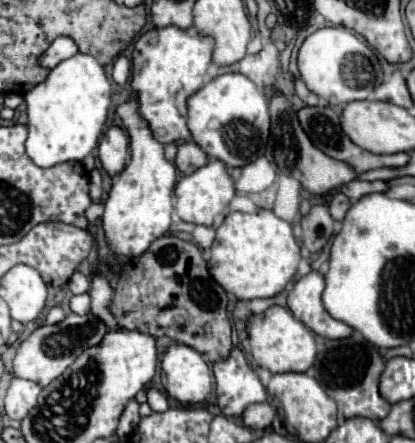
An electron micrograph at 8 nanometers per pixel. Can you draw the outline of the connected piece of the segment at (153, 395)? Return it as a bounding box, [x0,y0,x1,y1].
[147,386,169,412]

